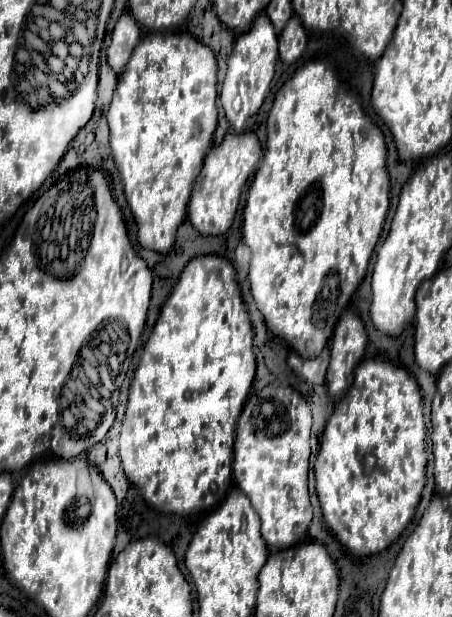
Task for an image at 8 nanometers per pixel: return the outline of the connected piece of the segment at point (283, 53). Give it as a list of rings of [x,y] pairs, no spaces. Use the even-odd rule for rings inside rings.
[[[291,17],[287,29],[279,35],[279,57],[283,63],[295,63],[307,45],[307,31],[299,25],[299,17]]]

